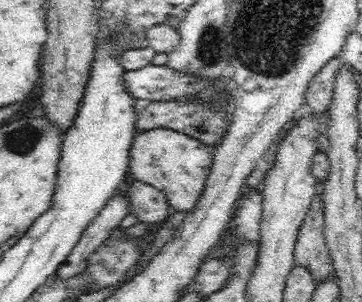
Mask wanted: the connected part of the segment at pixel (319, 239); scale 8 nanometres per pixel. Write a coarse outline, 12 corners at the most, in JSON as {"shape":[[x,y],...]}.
{"shape":[[314,198],[293,248],[316,285],[336,274]]}

